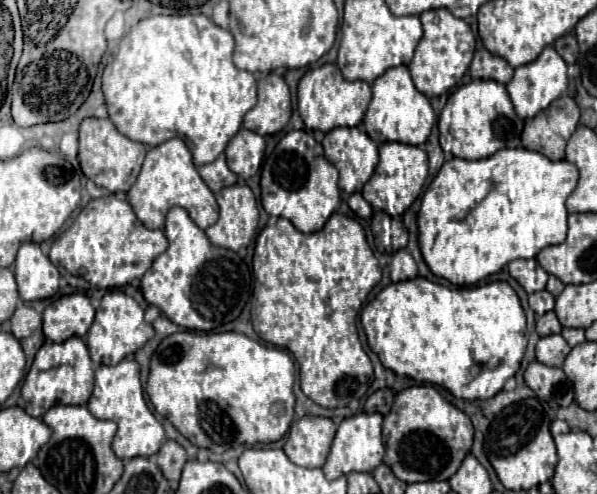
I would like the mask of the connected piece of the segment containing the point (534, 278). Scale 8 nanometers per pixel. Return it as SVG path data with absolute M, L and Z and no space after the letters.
M517 259L509 263L509 275L531 295L543 291L547 285L547 273L535 259Z

